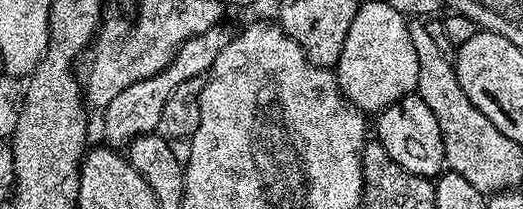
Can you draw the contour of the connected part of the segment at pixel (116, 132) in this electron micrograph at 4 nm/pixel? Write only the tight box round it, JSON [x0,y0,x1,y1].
[103,25,231,148]

